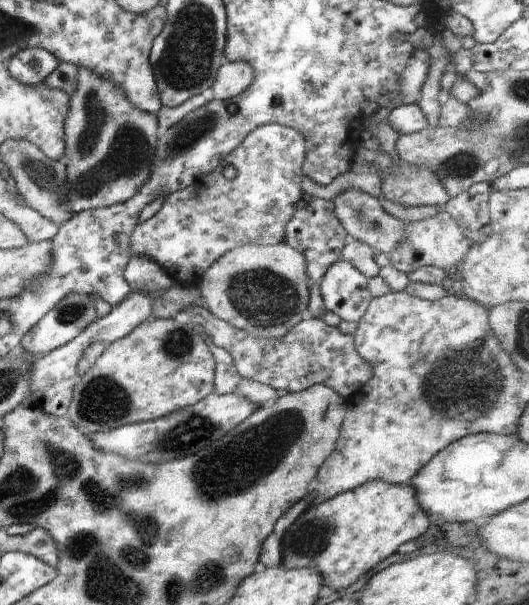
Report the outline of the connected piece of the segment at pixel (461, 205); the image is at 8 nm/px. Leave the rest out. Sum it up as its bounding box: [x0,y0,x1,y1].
[444,183,492,243]

